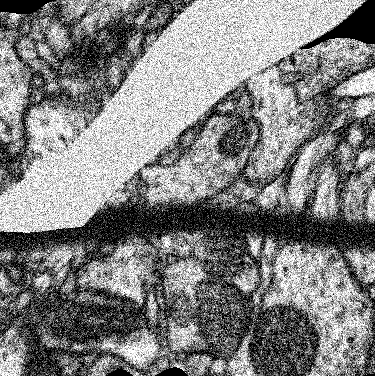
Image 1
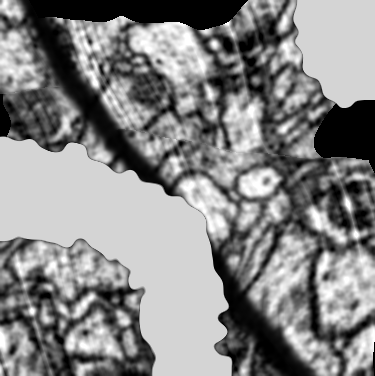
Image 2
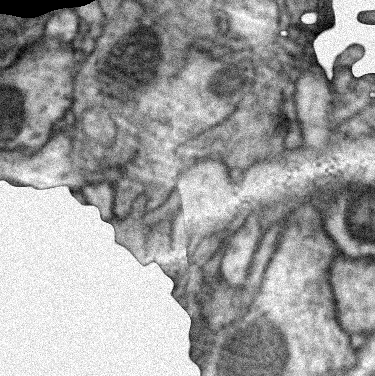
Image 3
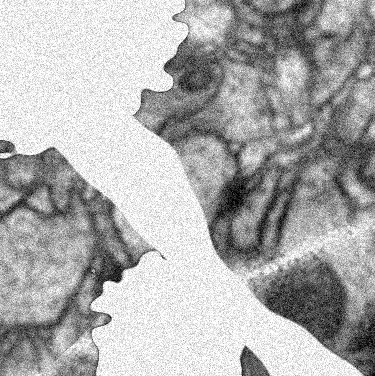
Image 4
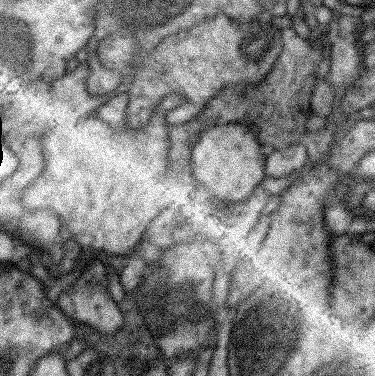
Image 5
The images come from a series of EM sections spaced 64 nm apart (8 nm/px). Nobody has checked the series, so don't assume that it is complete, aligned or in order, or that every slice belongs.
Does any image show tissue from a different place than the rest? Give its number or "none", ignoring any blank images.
none

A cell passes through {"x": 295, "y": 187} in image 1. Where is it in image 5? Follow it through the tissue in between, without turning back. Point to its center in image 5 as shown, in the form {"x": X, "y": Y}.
{"x": 280, "y": 164}

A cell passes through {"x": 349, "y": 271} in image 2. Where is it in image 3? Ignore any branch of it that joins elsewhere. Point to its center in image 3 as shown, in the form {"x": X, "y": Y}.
{"x": 365, "y": 296}

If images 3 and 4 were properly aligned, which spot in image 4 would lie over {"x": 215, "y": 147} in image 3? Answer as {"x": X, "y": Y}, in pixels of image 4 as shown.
{"x": 206, "y": 126}

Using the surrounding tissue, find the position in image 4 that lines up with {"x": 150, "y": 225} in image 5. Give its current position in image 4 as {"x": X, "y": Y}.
{"x": 76, "y": 292}

